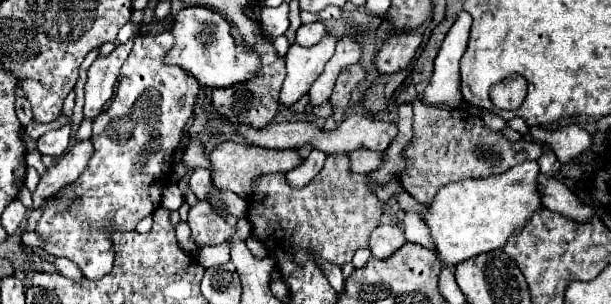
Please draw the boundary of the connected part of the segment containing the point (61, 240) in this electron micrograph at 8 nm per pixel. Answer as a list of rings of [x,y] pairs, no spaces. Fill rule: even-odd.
[[[142,34],[136,38],[130,56],[126,58],[124,66],[120,68],[118,88],[104,112],[100,112],[92,120],[92,146],[94,154],[80,174],[78,180],[66,184],[58,190],[48,206],[44,208],[38,224],[36,234],[42,238],[42,250],[52,254],[54,258],[68,258],[72,260],[88,280],[98,280],[112,270],[114,250],[110,246],[110,234],[102,230],[102,226],[110,226],[114,230],[134,230],[136,224],[154,214],[160,208],[162,190],[168,184],[168,176],[172,174],[172,154],[184,136],[184,126],[188,126],[194,114],[194,102],[198,96],[198,80],[178,68],[168,66],[164,62],[166,52],[174,46],[172,34]]]

